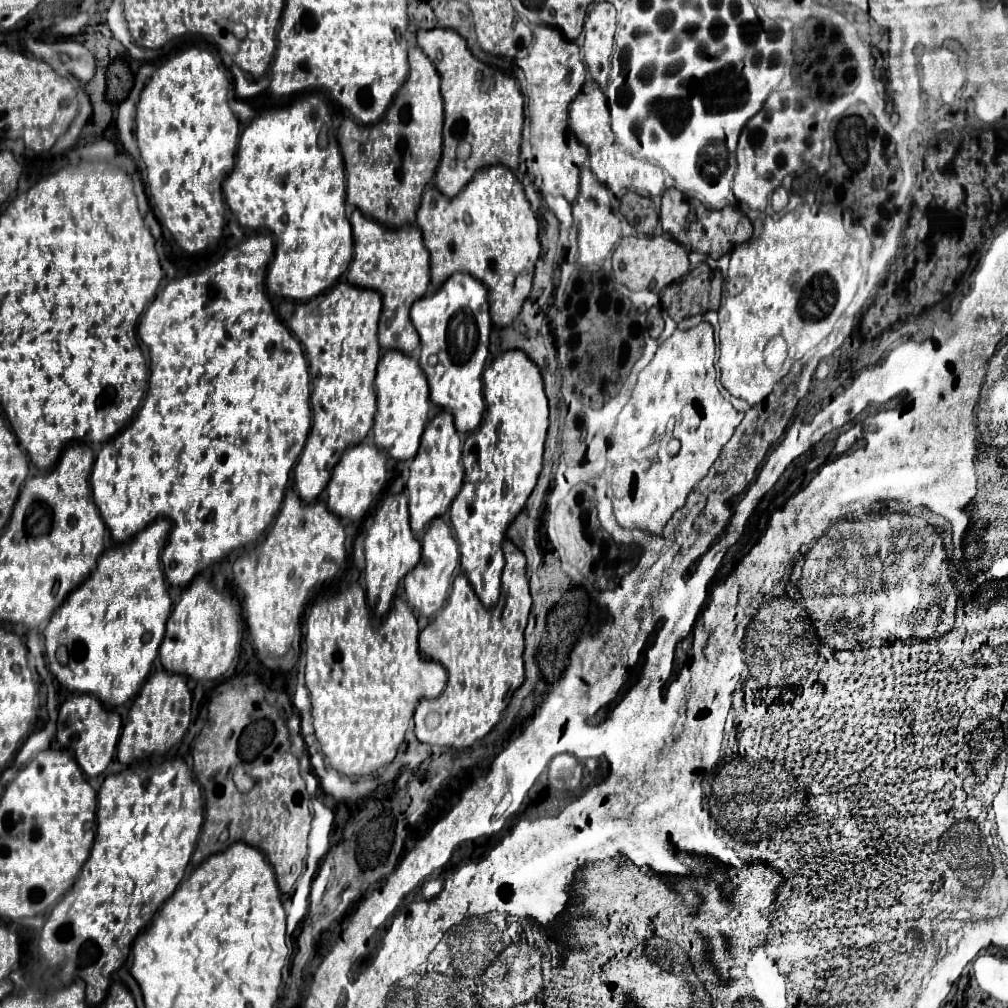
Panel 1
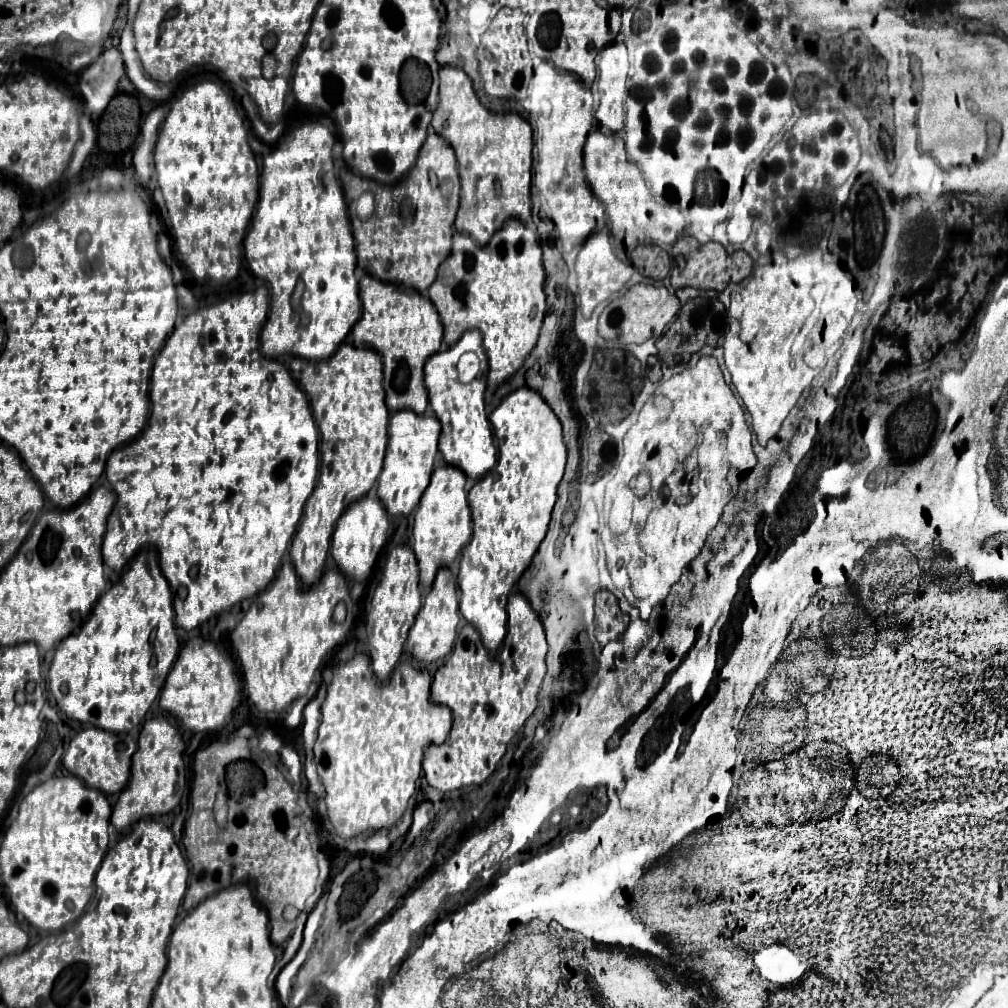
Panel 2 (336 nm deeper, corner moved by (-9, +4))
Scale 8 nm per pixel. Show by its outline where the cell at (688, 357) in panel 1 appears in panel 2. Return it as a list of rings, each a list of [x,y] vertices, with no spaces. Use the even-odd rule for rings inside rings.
[[[702,355],[696,365],[688,365],[682,373],[672,375],[672,379],[662,383],[660,389],[662,393],[644,403],[638,421],[624,437],[624,457],[616,477],[606,487],[604,503],[608,519],[602,541],[608,559],[608,571],[614,585],[626,593],[628,601],[640,607],[642,619],[648,619],[648,611],[652,611],[652,607],[666,597],[670,585],[680,579],[682,569],[700,553],[700,547],[718,523],[724,505],[732,499],[740,481],[740,473],[750,471],[756,465],[756,455],[752,453],[750,443],[750,429],[744,423],[744,411],[726,385],[718,361],[712,355]],[[640,471],[648,471],[652,479],[652,487],[646,497],[638,497],[630,489],[630,481]]]

